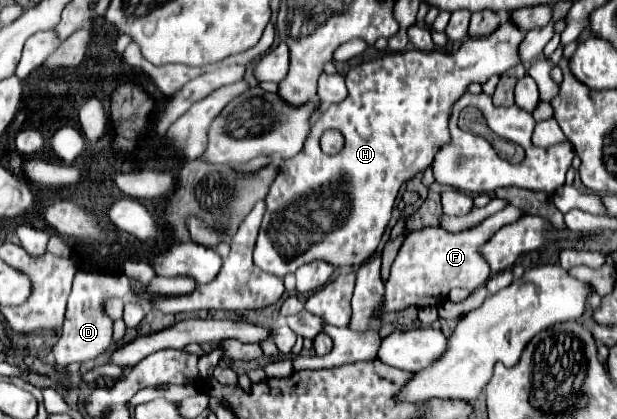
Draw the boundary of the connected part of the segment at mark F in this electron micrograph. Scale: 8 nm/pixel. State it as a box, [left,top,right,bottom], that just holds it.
[381,205,523,313]

